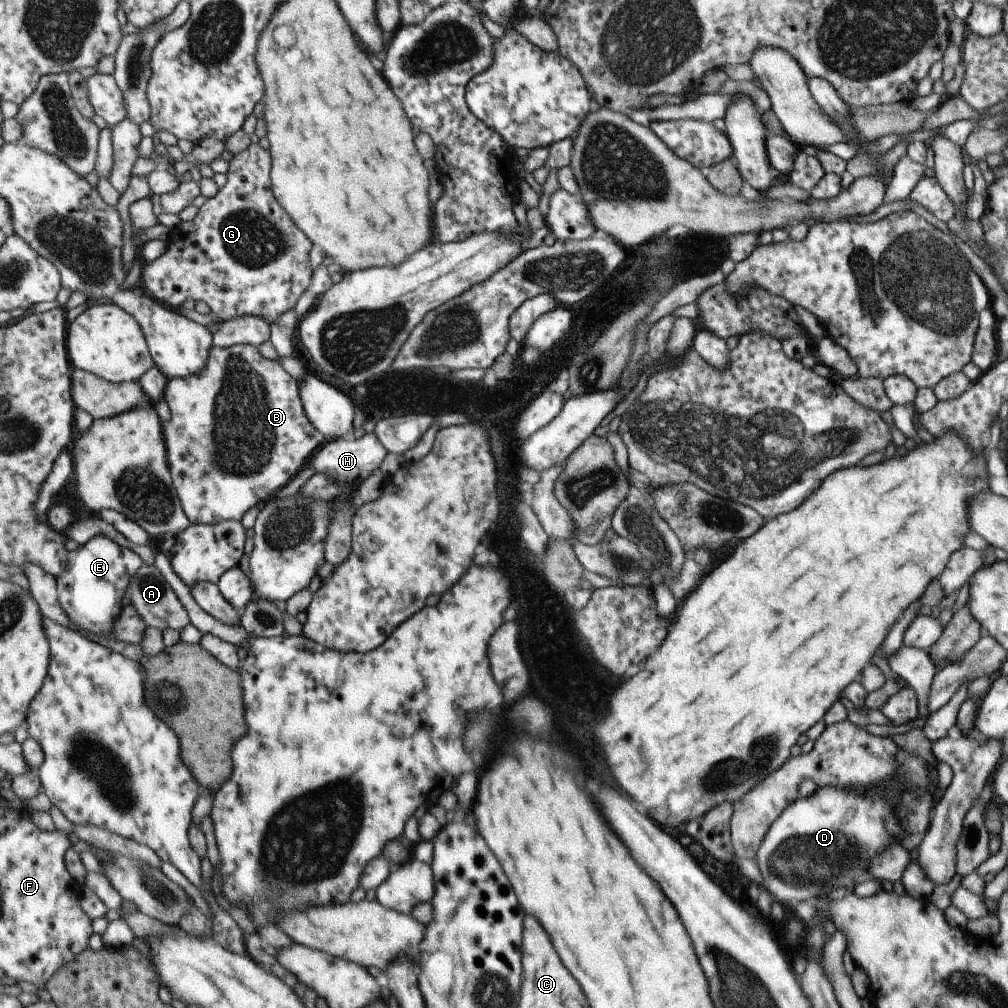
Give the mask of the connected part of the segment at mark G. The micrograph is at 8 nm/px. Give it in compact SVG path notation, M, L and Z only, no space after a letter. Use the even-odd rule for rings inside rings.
M253 142L247 149L234 155L233 159L229 162L229 169L227 172L228 181L224 187L218 189L216 195L208 198L201 206L200 213L193 222L183 222L180 224L179 229L171 232L169 236L167 252L160 256L157 260L150 263L145 263L144 270L142 272L141 284L145 288L145 292L151 295L156 301L165 303L175 309L180 308L181 304L185 300L191 300L191 298L197 301L203 301L209 304L212 308L212 312L219 316L222 321L228 321L229 319L236 319L242 316L264 316L266 320L270 320L275 323L279 320L281 315L295 308L298 305L299 299L305 291L311 286L312 278L314 277L313 270L309 266L309 252L313 248L314 242L309 240L309 237L303 230L298 227L293 217L281 206L280 201L274 195L272 189L272 152L261 146L261 144Z

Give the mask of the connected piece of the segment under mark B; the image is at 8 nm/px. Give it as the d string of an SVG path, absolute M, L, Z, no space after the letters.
M239 343L230 347L212 347L212 352L208 360L208 366L199 375L187 378L174 378L168 382L165 400L171 412L169 422L163 423L164 437L168 444L168 463L172 469L174 483L177 494L180 496L181 504L188 514L193 525L216 525L225 521L240 521L243 516L255 508L266 504L281 488L289 484L299 471L309 465L310 460L315 456L317 450L329 442L329 438L324 435L313 424L308 413L305 412L304 401L300 393L300 385L296 378L285 368L281 360L273 360L266 357L258 346Z

